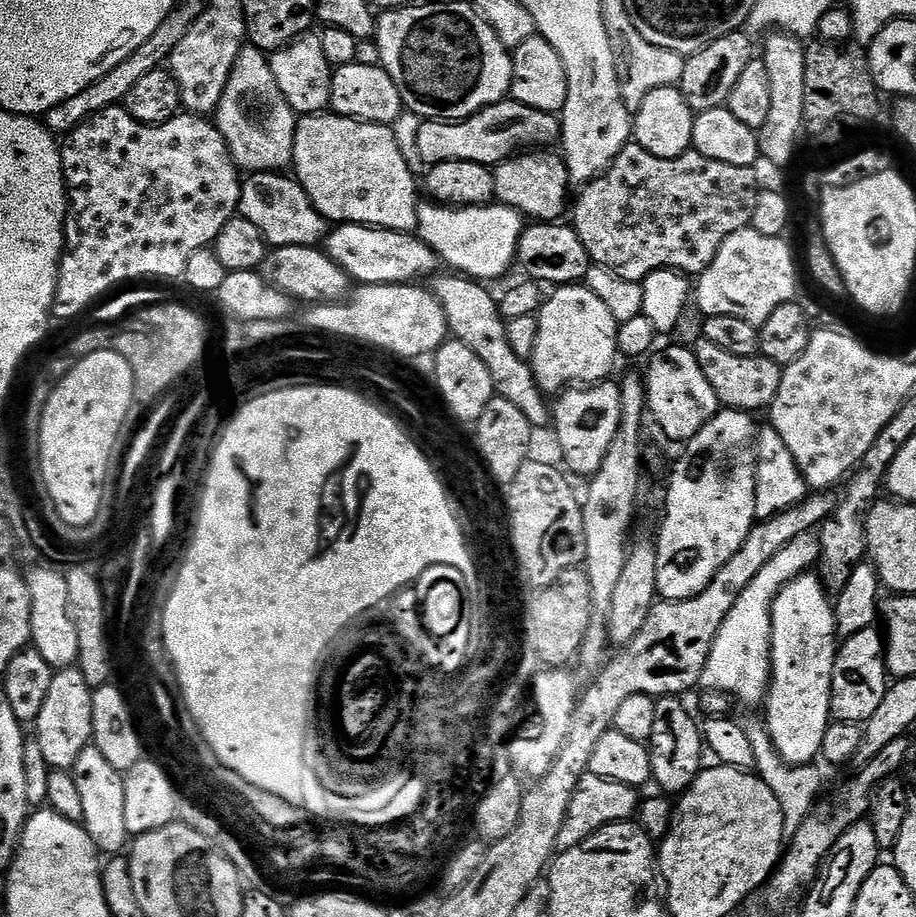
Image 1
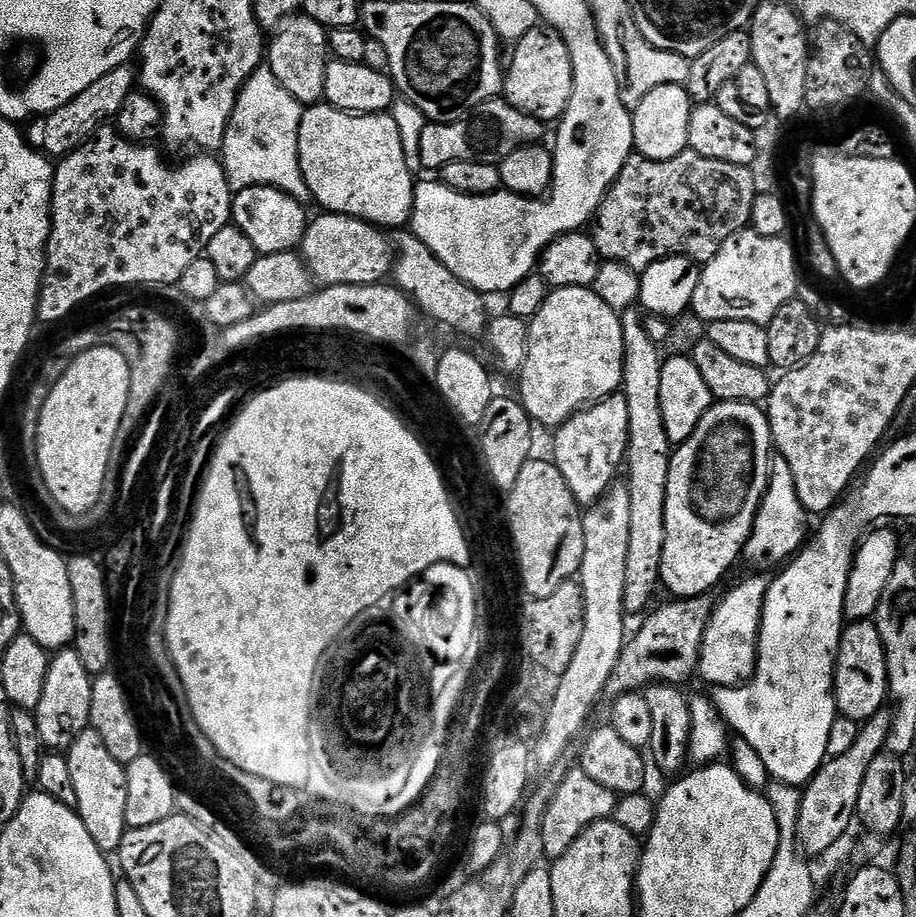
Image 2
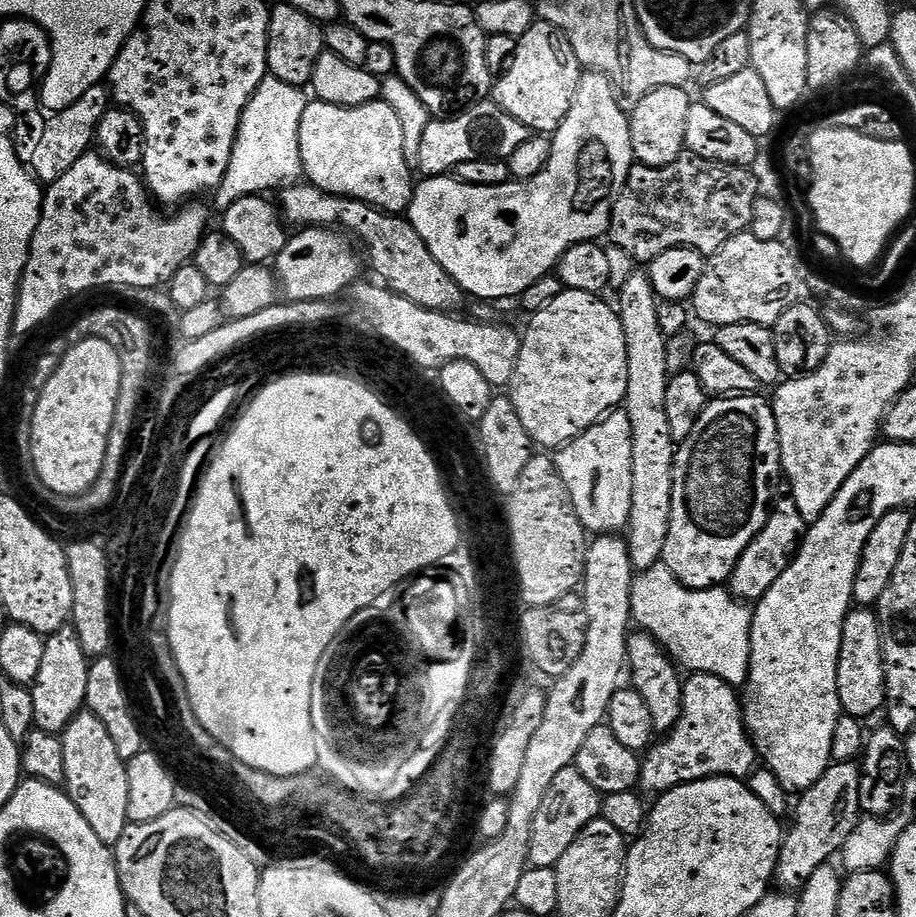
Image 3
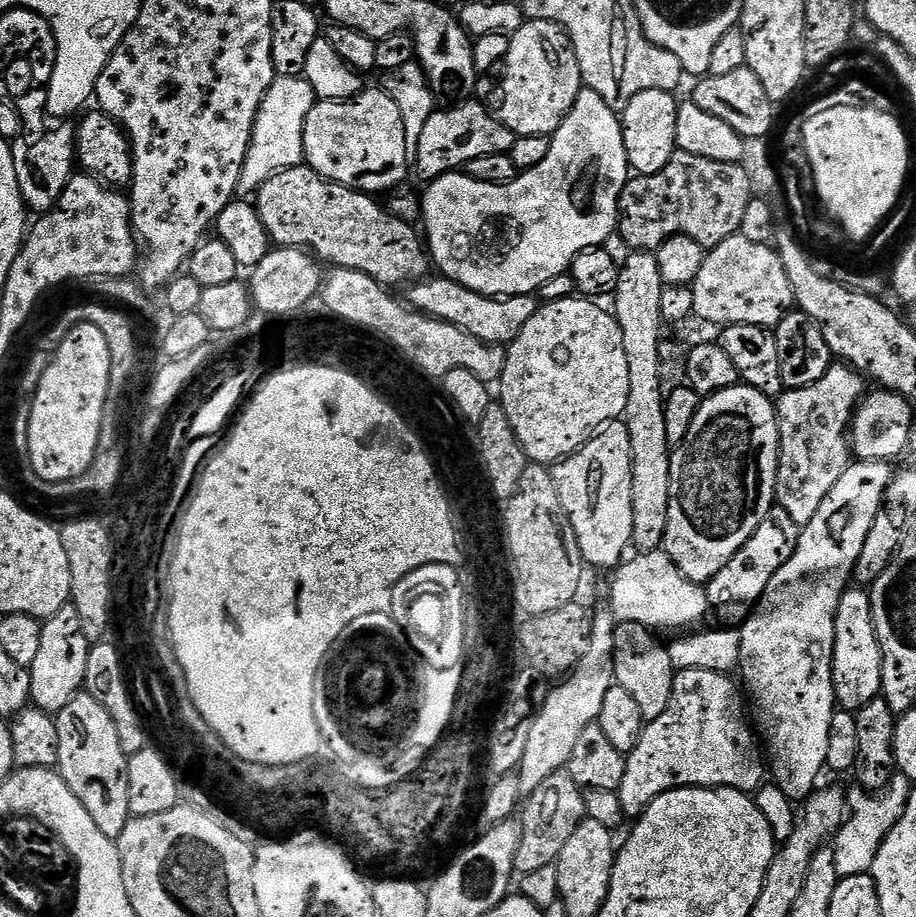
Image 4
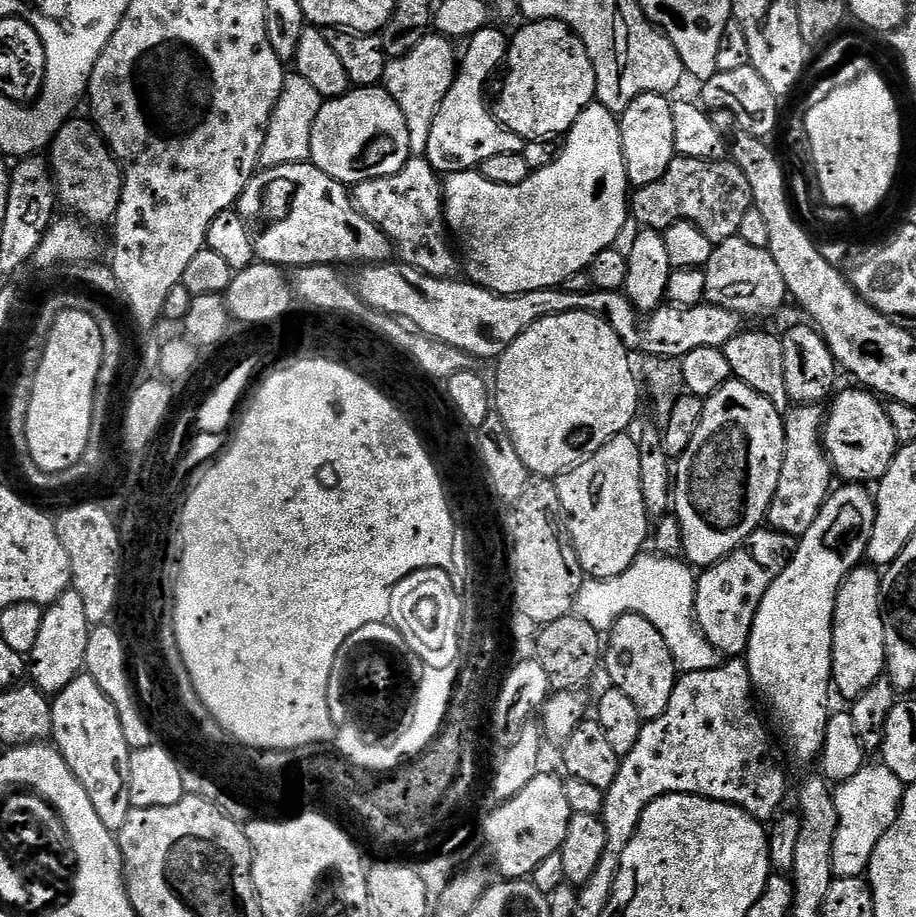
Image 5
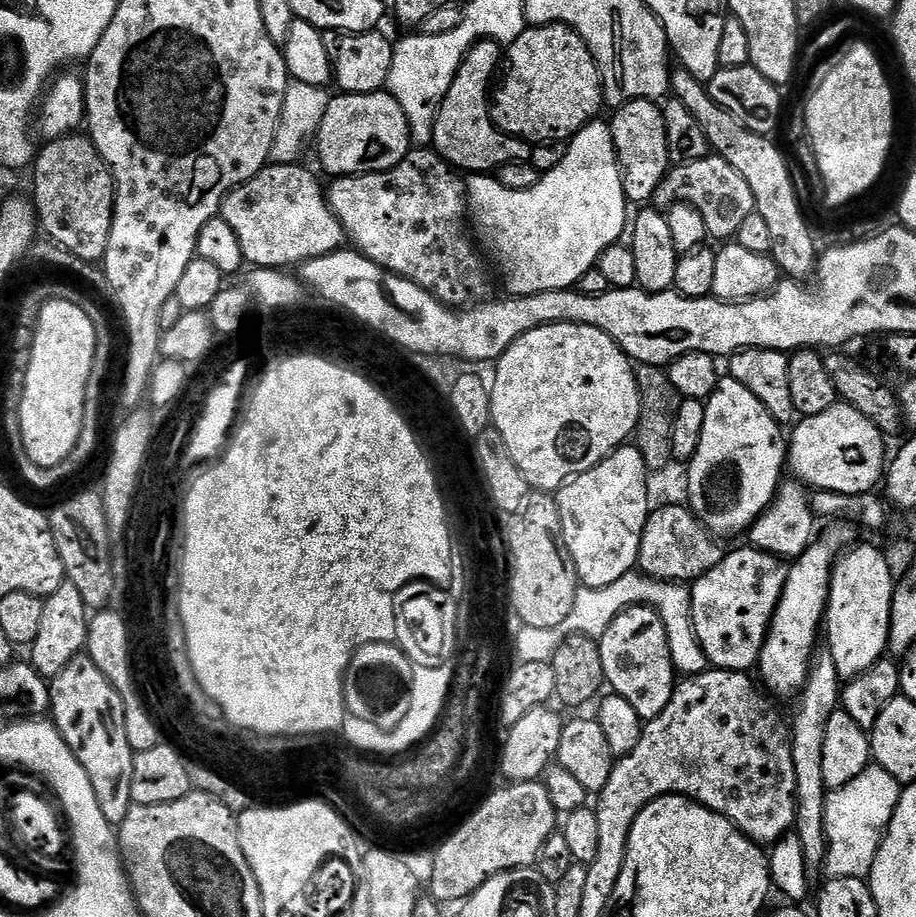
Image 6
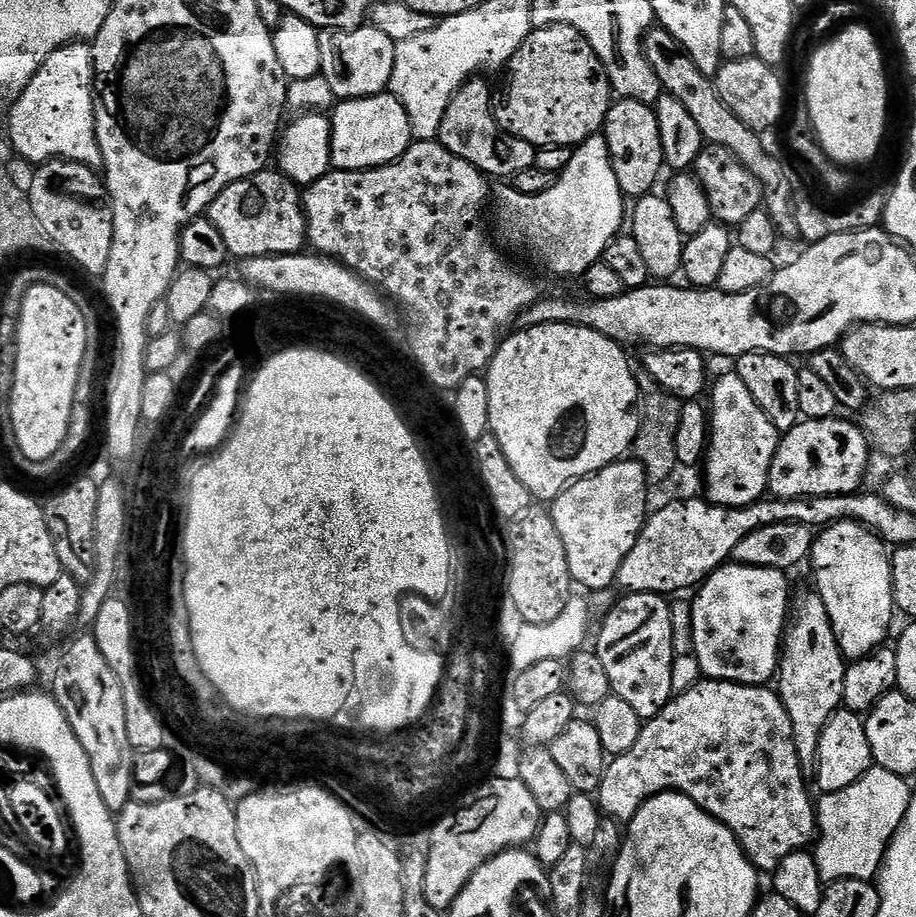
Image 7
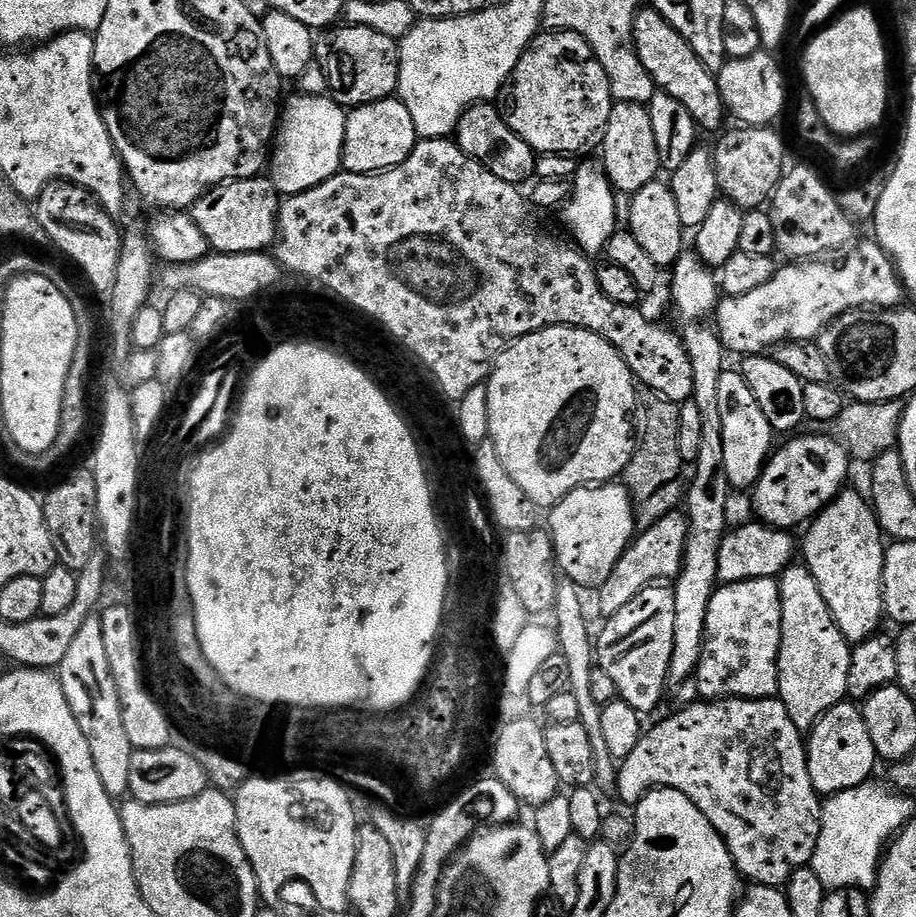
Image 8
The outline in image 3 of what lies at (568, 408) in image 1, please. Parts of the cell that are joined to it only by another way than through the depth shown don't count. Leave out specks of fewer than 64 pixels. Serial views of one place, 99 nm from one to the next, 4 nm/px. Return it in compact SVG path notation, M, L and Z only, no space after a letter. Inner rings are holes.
M623 410L609 412L603 420L559 449L554 459L585 530L592 534L616 534L627 529L630 494L634 494L634 446L630 418Z

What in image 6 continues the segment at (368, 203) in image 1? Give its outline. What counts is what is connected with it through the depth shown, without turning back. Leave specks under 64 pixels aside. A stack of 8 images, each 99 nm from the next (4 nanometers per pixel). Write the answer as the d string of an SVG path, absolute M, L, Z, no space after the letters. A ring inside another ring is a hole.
M386 90L370 94L336 94L326 106L326 118L314 137L314 148L329 177L361 176L367 172L385 172L409 152L412 135L408 132L402 106Z

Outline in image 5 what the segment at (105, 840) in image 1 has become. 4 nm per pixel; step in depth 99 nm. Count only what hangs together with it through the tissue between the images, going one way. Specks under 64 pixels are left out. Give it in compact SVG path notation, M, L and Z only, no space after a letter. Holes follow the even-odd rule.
M76 676L74 682L66 686L66 690L56 693L52 700L50 740L77 779L87 807L94 810L108 832L119 833L133 807L128 789L130 749L126 734L122 734L122 722L114 702L102 694L102 688L94 682L92 676Z

